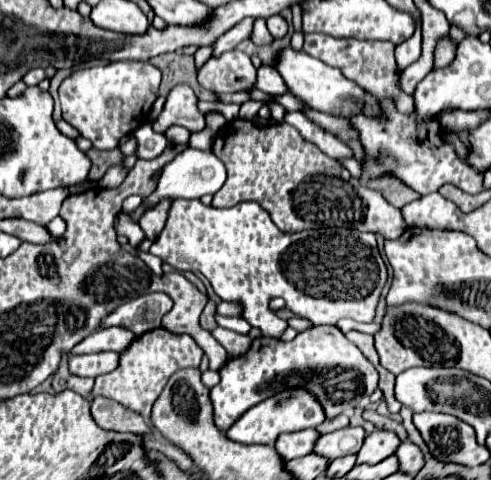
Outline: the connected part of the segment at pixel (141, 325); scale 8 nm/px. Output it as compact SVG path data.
M149 293L141 295L133 301L123 303L119 309L115 309L107 319L103 319L101 327L119 325L125 329L131 329L135 335L143 335L151 329L161 327L161 317L171 311L173 301L165 293Z

